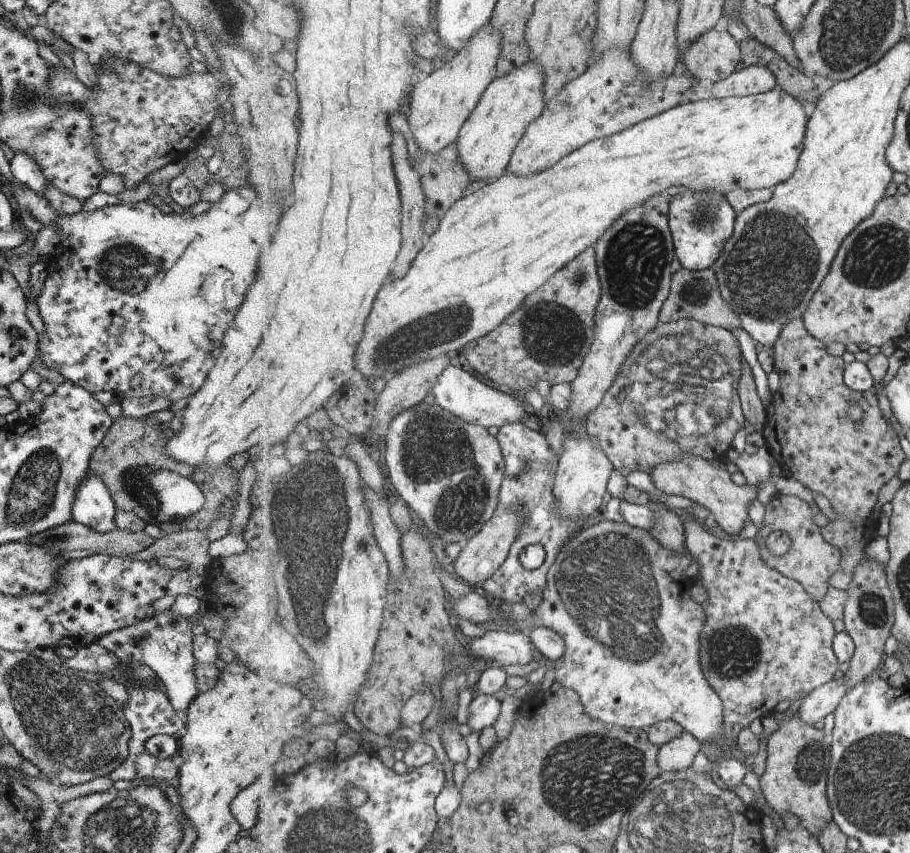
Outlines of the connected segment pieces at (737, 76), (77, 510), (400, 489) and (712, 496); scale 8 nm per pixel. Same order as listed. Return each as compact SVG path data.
M765 65L738 68L731 76L713 84L711 97L729 98L768 93L777 84L775 73Z
M89 477L78 484L75 491L72 520L98 533L117 529L114 523L114 504L99 477Z
M425 402L418 404L416 407L404 410L397 418L393 419L385 442L387 444L385 453L386 465L390 472L389 483L392 494L399 494L405 500L406 504L410 507L410 510L417 513L418 516L427 523L433 537L440 544L457 542L463 546L495 516L496 510L499 507L499 504L501 504L500 488L504 482L506 462L500 447L500 441L497 437L491 436L489 430L483 428L481 425L471 424L465 422L465 420L461 420L458 416L445 410L437 403L427 404L427 402Z
M689 453L681 460L658 464L650 476L654 486L661 492L689 498L707 508L715 516L719 526L729 535L738 535L741 532L745 521L749 519L749 514L747 514L749 502L753 498L758 499L759 490L755 485L737 486L731 480L726 464L720 460L720 455L706 460Z

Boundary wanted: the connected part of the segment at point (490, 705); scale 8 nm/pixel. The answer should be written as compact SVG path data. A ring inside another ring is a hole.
M475 692L468 710L467 724L470 732L480 734L485 727L490 727L497 722L499 714L501 714L501 701L493 695Z

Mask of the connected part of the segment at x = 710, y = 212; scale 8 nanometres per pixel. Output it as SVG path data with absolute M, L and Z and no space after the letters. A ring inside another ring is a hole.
M684 188L683 192L675 195L670 204L670 229L680 266L692 271L713 267L734 235L737 217L738 212L726 194L718 190L697 192Z

